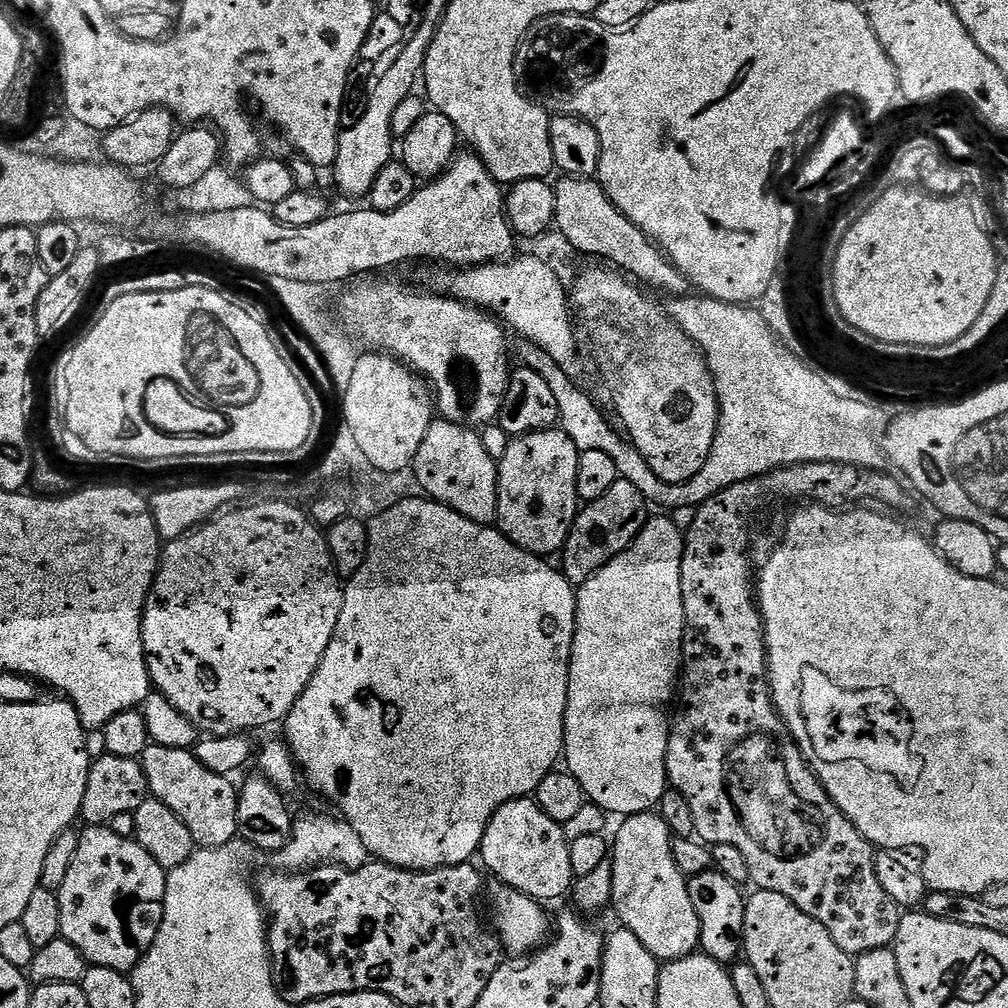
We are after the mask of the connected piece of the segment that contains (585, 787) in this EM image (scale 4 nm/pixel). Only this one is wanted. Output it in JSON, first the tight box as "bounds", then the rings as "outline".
{"bounds":[563,514,684,818],"outline":[[[668,514],[649,515],[642,530],[630,542],[622,554],[618,554],[602,570],[598,570],[585,584],[579,585],[576,593],[576,629],[574,646],[570,654],[570,686],[566,698],[566,718],[564,719],[564,754],[563,763],[566,771],[578,778],[585,797],[597,804],[603,812],[616,815],[616,818],[636,816],[639,812],[651,812],[659,805],[662,794],[669,791],[668,767],[668,730],[670,727],[670,705],[678,692],[678,681],[682,676],[684,658],[684,599],[682,598],[682,554],[684,553],[684,532]]]}

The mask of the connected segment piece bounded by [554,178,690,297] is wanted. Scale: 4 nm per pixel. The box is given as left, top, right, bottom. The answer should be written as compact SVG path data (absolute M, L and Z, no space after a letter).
M560 178L560 181L555 181L554 187L554 228L564 235L565 242L574 251L581 252L584 256L597 256L600 259L597 261L607 262L613 269L627 274L641 285L649 284L660 292L668 292L669 297L683 296L689 291L690 285L686 277L670 263L653 240L642 234L642 230L638 230L638 226L634 226L630 218L626 218L626 214L622 214L622 210L618 210L614 202L610 202L599 179Z

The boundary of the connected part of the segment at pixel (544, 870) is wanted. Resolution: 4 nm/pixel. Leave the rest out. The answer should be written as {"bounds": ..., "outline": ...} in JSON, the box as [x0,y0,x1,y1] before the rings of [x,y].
{"bounds":[478,798,574,902],"outline":[[[525,798],[506,802],[490,818],[478,856],[484,859],[483,867],[488,867],[499,883],[526,894],[531,900],[547,902],[563,896],[565,899],[571,893],[574,877],[568,845],[563,827],[546,818],[535,799]]]}

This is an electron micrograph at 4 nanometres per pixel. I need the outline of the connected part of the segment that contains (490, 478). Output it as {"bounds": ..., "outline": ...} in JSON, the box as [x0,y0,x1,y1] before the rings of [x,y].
{"bounds":[410,419,498,526],"outline":[[[433,419],[430,430],[426,430],[426,438],[422,438],[422,446],[418,446],[410,472],[416,475],[419,491],[427,499],[450,506],[450,510],[474,522],[492,526],[498,510],[498,464],[487,454],[480,435],[479,431],[449,420]]]}

